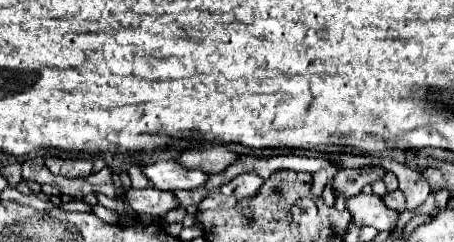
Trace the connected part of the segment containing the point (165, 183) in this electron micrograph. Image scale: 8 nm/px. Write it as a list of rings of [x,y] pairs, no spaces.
[[[175,160],[153,162],[143,166],[143,174],[151,180],[151,184],[159,190],[191,190],[203,188],[209,180],[209,174],[203,170],[189,170],[179,166]]]

